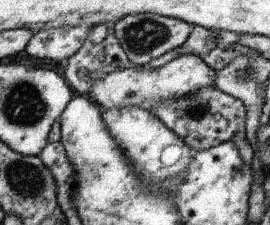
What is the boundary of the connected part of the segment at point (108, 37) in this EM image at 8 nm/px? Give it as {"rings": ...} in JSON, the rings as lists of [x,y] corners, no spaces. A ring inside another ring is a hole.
{"rings":[[[104,22],[90,28],[92,35],[87,37],[88,43],[84,43],[82,49],[78,50],[70,59],[64,69],[64,74],[71,87],[78,95],[88,95],[93,83],[106,77],[109,73],[136,66],[128,57],[126,50],[122,47],[118,36],[115,34],[115,22]]]}

